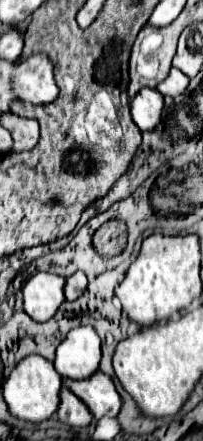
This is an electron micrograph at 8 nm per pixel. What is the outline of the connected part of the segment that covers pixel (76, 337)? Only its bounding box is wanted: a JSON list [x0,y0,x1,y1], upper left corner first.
[53,326,101,380]

